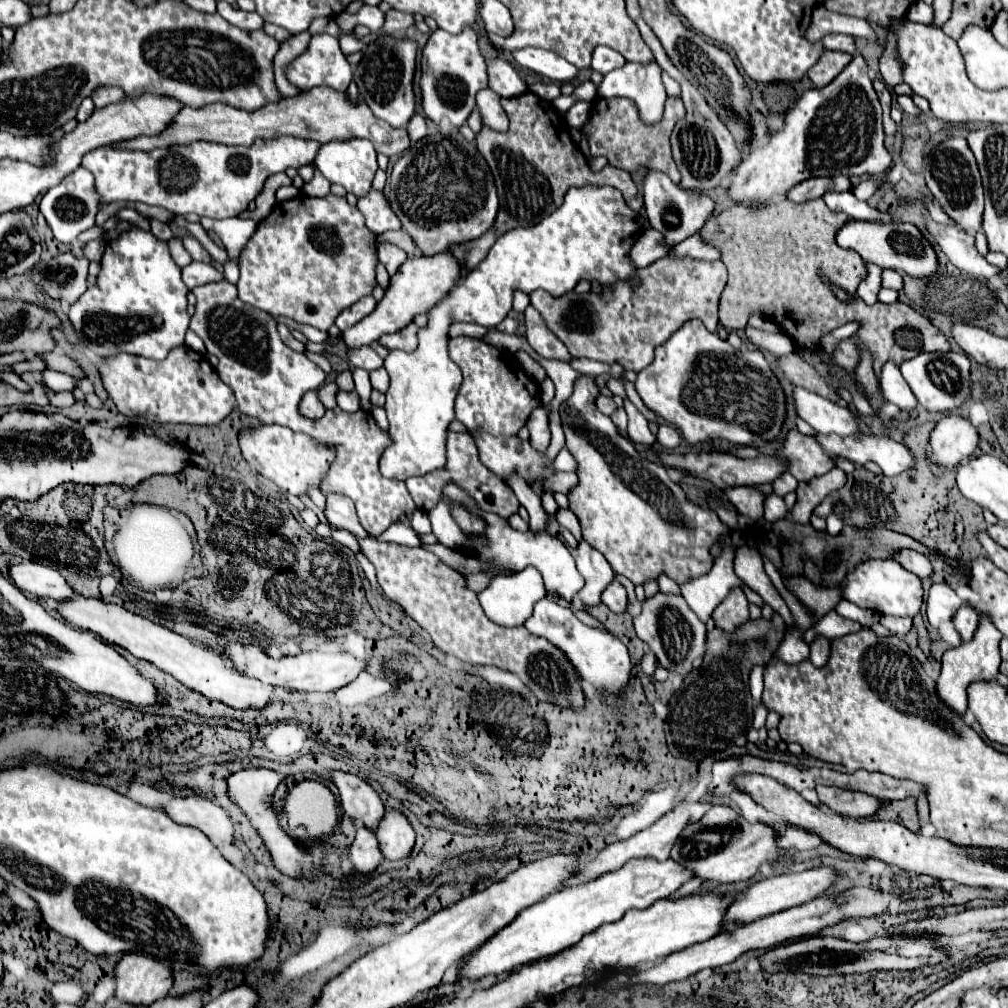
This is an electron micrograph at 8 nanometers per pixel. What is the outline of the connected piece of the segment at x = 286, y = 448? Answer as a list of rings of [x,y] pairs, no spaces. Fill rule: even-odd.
[[[261,425],[257,429],[243,429],[239,435],[239,445],[245,461],[263,477],[271,479],[283,491],[301,497],[309,495],[309,489],[321,489],[321,479],[335,459],[335,447],[323,445],[309,439],[303,433],[295,433],[281,425]]]

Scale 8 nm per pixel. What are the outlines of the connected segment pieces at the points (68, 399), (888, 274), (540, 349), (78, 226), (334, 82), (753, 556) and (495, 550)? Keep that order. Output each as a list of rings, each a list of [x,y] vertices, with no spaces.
[[[47,388],[49,403],[55,407],[69,407],[75,403],[75,398],[70,391],[55,392]]]
[[[885,269],[885,271],[883,271],[883,287],[889,287],[889,289],[895,289],[895,291],[901,291],[901,289],[903,289],[903,277],[901,277],[897,271]]]
[[[529,305],[525,309],[525,327],[527,327],[525,337],[527,337],[529,345],[541,357],[545,357],[545,359],[559,359],[559,361],[565,361],[565,363],[571,361],[571,355],[569,355],[567,347],[559,339],[555,339],[555,335],[545,327],[539,311],[533,305]]]
[[[79,167],[77,171],[67,175],[57,187],[51,187],[43,195],[43,199],[39,203],[39,211],[47,219],[47,225],[51,227],[55,239],[71,245],[79,233],[83,233],[95,225],[95,215],[99,211],[99,203],[101,203],[101,199],[99,199],[99,193],[95,191],[93,175],[87,169]]]
[[[313,35],[311,41],[309,41],[307,51],[287,65],[285,77],[299,91],[309,91],[313,87],[321,87],[323,85],[323,87],[331,87],[335,91],[343,91],[345,93],[353,73],[351,73],[351,65],[347,61],[347,57],[339,49],[339,41],[335,37],[331,37],[331,35]]]
[[[739,547],[735,553],[735,573],[739,575],[739,579],[743,583],[747,583],[755,593],[759,593],[763,597],[765,603],[769,603],[774,612],[779,613],[787,626],[791,626],[793,618],[789,607],[785,605],[785,601],[781,599],[781,595],[777,593],[777,589],[773,587],[771,579],[767,577],[765,569],[763,569],[763,561],[757,549],[753,547]]]
[[[485,513],[483,517],[489,521],[489,527],[483,533],[483,537],[487,539],[487,545],[485,547],[477,547],[477,551],[473,555],[491,561],[493,565],[491,565],[489,571],[495,571],[495,569],[501,569],[501,567],[511,567],[515,571],[521,571],[521,569],[531,565],[543,575],[545,589],[557,593],[565,601],[571,601],[575,597],[575,593],[583,587],[585,579],[577,571],[573,555],[569,553],[569,549],[559,539],[551,537],[549,533],[539,533],[535,537],[535,533],[531,533],[531,531],[525,531],[525,533],[515,531],[515,529],[509,527],[509,523],[505,519],[497,517],[493,513]]]

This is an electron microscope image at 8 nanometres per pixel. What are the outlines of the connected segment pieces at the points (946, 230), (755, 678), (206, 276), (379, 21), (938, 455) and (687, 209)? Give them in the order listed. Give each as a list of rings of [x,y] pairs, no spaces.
[[[931,219],[927,221],[927,229],[935,237],[941,251],[947,253],[949,261],[955,267],[959,267],[961,271],[967,271],[975,277],[985,277],[985,279],[997,277],[1001,273],[999,267],[987,263],[987,259],[983,255],[979,255],[979,251],[975,247],[975,237],[971,233],[961,231],[957,227],[939,225]]]
[[[753,667],[751,669],[751,695],[755,699],[755,703],[759,703],[761,699],[761,693],[763,693],[763,667]]]
[[[193,261],[187,267],[181,269],[183,273],[183,283],[193,289],[197,285],[205,285],[205,283],[215,283],[215,281],[223,281],[223,273],[219,273],[215,267],[211,267],[209,263],[199,263]]]
[[[363,5],[353,19],[355,19],[355,23],[369,27],[369,31],[373,31],[373,33],[377,33],[383,25],[383,13],[379,11],[379,7],[371,7],[371,5]]]
[[[945,415],[929,437],[927,459],[933,465],[955,467],[977,447],[977,427],[959,415]]]
[[[661,171],[647,173],[647,177],[643,179],[643,197],[645,197],[645,211],[649,217],[649,223],[655,231],[663,235],[661,243],[665,247],[677,245],[687,237],[691,237],[693,233],[697,233],[715,207],[709,195],[697,193],[697,191],[685,191],[679,185],[675,185],[671,179],[667,179],[667,175]]]

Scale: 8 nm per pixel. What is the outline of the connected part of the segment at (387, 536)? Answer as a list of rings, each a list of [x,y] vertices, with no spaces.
[[[394,523],[391,525],[389,529],[377,537],[377,540],[381,542],[394,542],[412,548],[421,548],[423,545],[412,527],[402,523]]]

